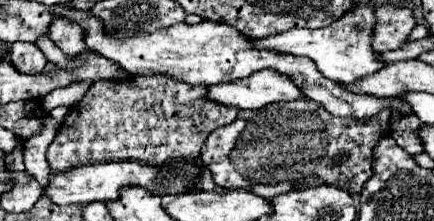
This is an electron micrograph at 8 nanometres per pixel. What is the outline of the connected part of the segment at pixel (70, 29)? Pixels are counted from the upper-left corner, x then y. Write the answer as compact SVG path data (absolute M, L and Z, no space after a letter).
M56 17L50 25L50 39L56 47L60 47L66 55L80 55L86 49L82 27L68 19Z

